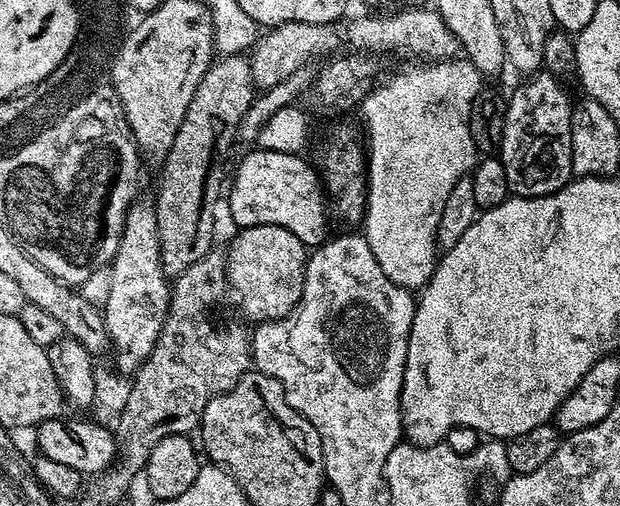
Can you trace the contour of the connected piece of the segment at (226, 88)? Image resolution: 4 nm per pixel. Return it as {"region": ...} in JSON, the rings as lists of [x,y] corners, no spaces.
{"region":[[[224,54],[221,60],[219,57],[209,64],[202,82],[198,82],[198,90],[194,90],[194,98],[190,98],[186,118],[182,118],[182,126],[178,126],[178,134],[174,134],[174,142],[158,168],[160,185],[156,188],[154,205],[160,260],[165,273],[172,278],[194,266],[194,262],[198,262],[198,258],[205,256],[213,247],[211,242],[204,241],[200,228],[203,198],[206,195],[204,187],[208,184],[208,171],[212,168],[212,155],[219,140],[234,136],[239,129],[240,119],[254,99],[249,57],[236,55],[240,54]]]}

